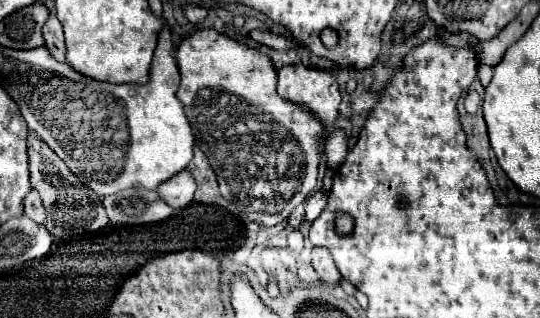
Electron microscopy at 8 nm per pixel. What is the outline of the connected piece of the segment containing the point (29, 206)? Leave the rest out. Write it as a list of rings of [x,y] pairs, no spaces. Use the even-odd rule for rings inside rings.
[[[32,188],[28,192],[28,196],[24,198],[24,208],[26,208],[26,216],[32,218],[34,222],[42,224],[44,218],[46,218],[46,212],[44,212],[44,206],[42,206],[42,200],[40,200],[40,194]]]

